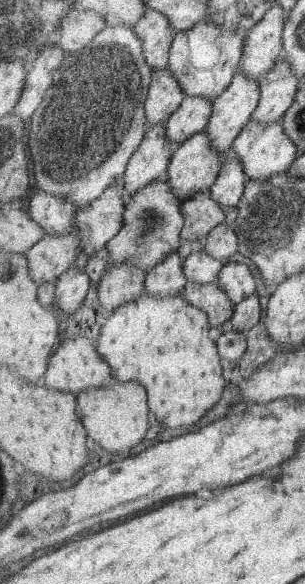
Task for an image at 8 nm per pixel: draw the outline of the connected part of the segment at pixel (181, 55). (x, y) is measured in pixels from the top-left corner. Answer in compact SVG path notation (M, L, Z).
M207 18L191 29L175 34L170 51L170 64L167 69L171 70L180 81L186 97L199 98L203 96L214 100L228 89L239 70L248 32L243 29L230 30L223 24L216 24Z

